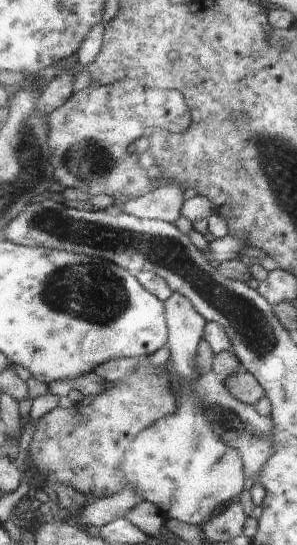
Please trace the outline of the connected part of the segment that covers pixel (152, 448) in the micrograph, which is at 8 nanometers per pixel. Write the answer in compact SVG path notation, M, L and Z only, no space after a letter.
M182 395L182 401L178 403L178 409L174 415L166 415L166 417L155 421L154 425L147 426L140 431L140 435L132 442L131 449L124 455L124 467L127 468L129 489L133 490L144 502L152 503L152 505L156 506L163 519L176 518L178 521L199 526L200 523L206 524L206 521L209 521L214 515L220 512L222 505L230 503L230 501L244 489L246 472L243 470L243 458L239 454L239 451L236 451L236 448L229 445L223 438L222 433L216 431L216 425L210 423L210 421L208 421L204 415L200 415L197 410L198 408L190 401L190 395Z

